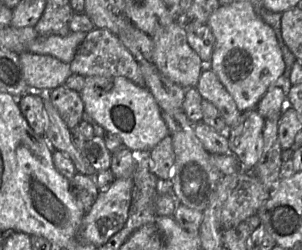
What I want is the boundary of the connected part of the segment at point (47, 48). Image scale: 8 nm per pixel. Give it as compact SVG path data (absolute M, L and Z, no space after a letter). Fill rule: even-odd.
M70 31L66 36L38 36L29 44L28 51L42 55L52 55L63 62L70 63L85 39L87 33Z

